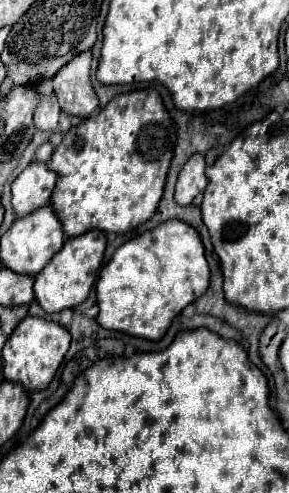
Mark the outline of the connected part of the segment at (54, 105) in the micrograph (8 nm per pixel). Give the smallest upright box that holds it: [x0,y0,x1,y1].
[33,95,61,131]

